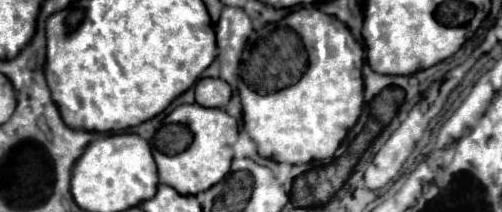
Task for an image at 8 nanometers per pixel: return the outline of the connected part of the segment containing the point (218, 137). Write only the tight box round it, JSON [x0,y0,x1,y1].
[152,104,238,194]

